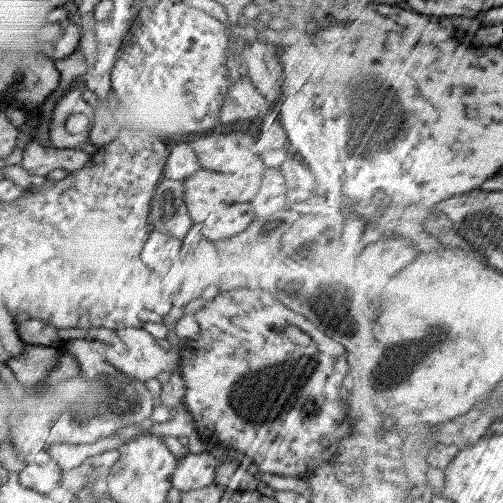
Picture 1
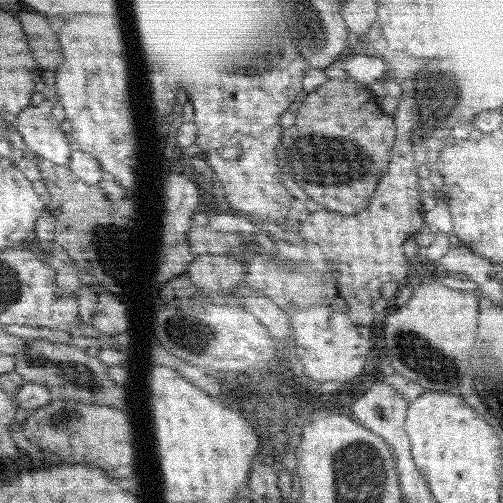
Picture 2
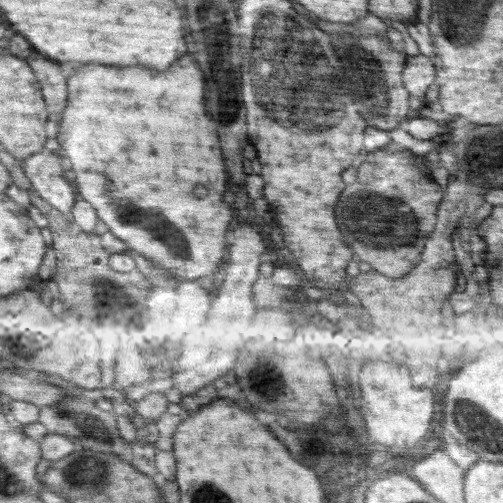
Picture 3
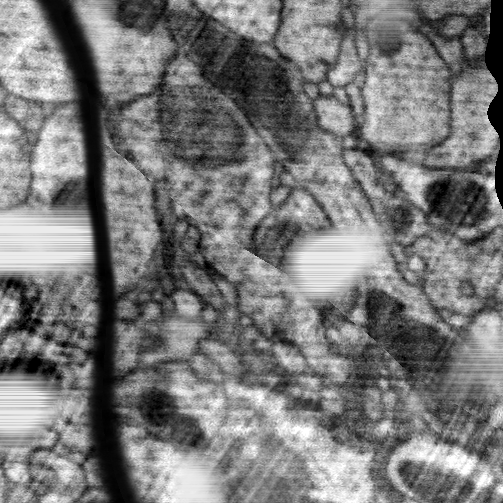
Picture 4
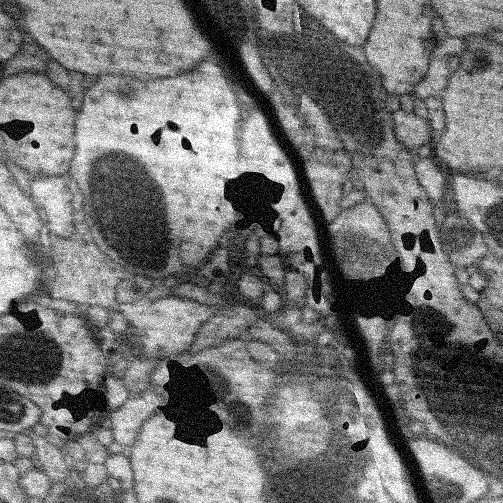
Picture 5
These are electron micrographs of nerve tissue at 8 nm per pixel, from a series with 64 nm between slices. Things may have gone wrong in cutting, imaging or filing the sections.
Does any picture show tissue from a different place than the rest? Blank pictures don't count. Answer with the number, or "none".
1

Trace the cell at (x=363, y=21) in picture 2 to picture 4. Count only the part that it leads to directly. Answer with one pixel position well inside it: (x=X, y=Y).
(x=334, y=116)

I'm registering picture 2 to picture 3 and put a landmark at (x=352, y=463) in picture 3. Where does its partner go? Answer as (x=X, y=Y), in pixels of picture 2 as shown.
(x=284, y=404)

